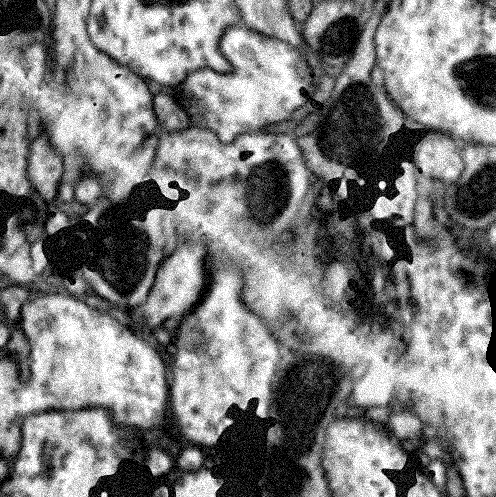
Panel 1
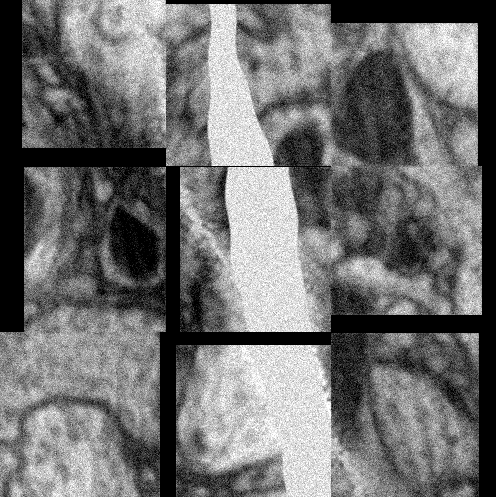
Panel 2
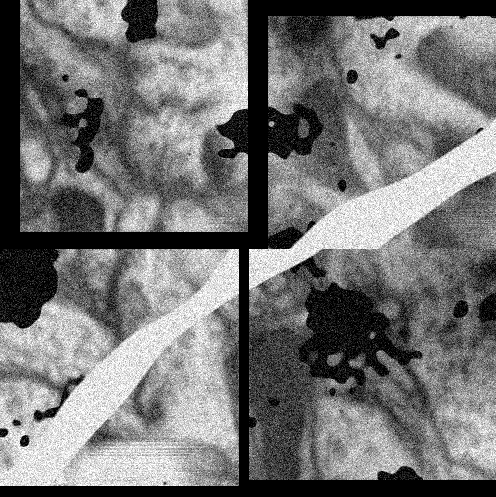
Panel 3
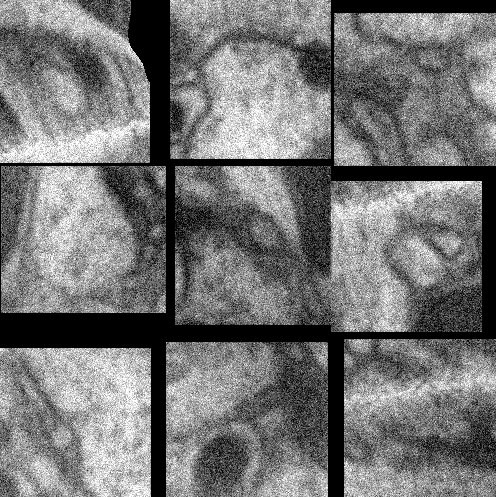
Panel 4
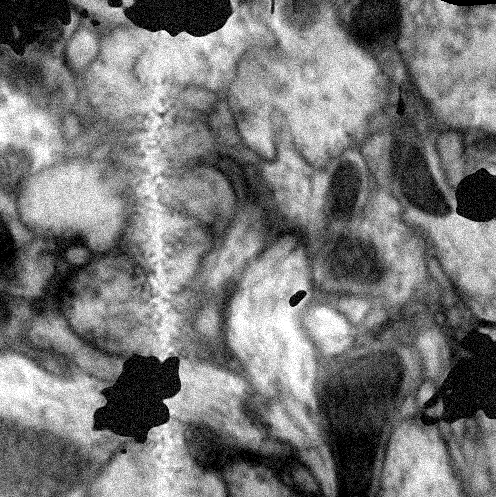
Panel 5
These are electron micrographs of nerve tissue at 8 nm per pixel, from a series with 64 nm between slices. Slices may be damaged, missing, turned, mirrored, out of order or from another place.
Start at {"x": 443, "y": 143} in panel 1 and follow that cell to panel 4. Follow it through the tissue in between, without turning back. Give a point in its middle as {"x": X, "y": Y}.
{"x": 62, "y": 89}

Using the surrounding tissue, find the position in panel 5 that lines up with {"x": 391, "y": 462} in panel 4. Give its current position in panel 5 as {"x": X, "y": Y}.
{"x": 96, "y": 375}

